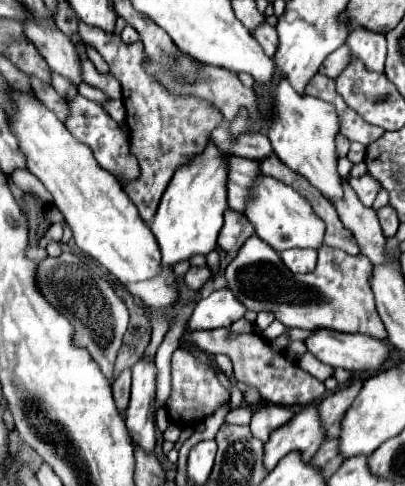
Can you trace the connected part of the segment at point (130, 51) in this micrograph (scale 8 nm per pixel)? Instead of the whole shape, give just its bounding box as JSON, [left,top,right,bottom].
[79,22,223,224]

